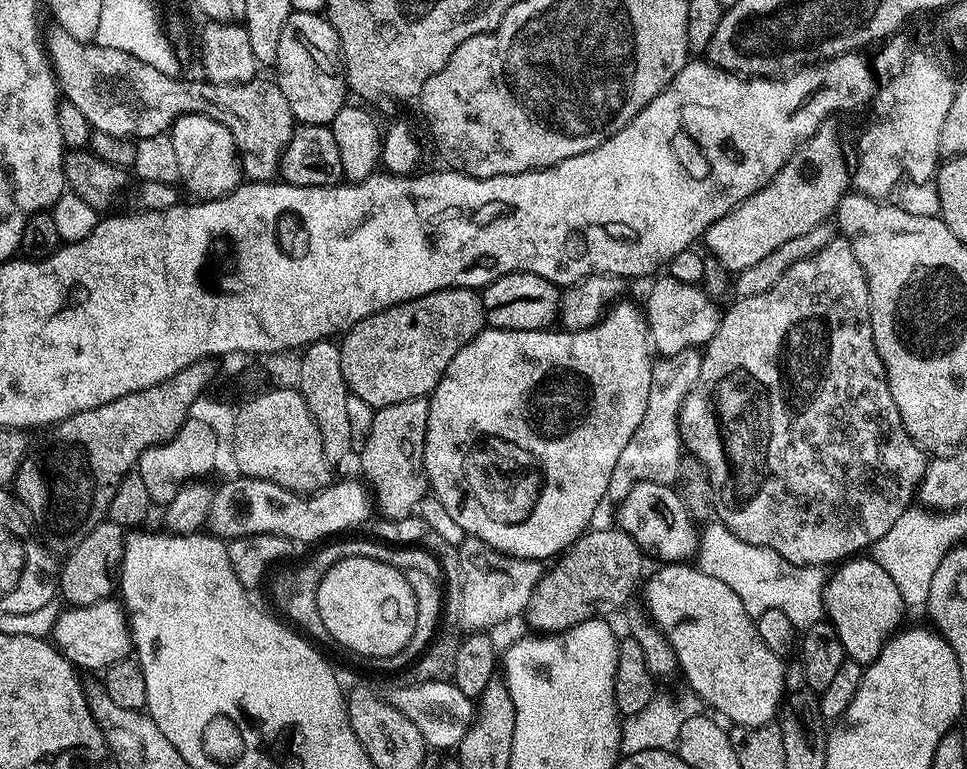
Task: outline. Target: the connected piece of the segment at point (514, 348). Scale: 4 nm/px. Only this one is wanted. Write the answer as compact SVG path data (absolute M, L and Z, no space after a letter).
M613 303L611 307L601 316L599 324L595 324L593 328L586 330L578 330L577 332L566 332L563 330L541 330L531 332L530 330L506 330L505 328L485 327L484 331L479 332L474 339L466 342L466 346L462 346L462 350L458 350L458 354L454 354L454 358L450 358L450 366L446 366L446 374L442 374L442 378L438 382L438 386L430 394L428 401L428 422L426 424L426 442L424 443L424 465L428 474L428 483L431 491L436 499L442 502L442 506L446 506L446 511L454 518L454 522L458 522L458 526L462 526L464 533L470 536L477 536L482 542L486 542L492 548L499 549L500 552L510 553L512 556L521 556L524 560L547 561L547 556L559 557L566 549L571 547L573 541L583 536L589 531L592 519L596 516L596 511L600 508L600 503L605 503L608 495L608 487L610 486L610 474L614 474L614 466L618 462L618 454L622 454L626 442L630 442L630 438L634 438L634 430L638 430L642 423L642 414L646 414L646 401L650 399L650 386L652 385L652 365L653 357L648 357L650 353L650 341L648 339L648 318L644 315L639 307L636 308L632 304Z

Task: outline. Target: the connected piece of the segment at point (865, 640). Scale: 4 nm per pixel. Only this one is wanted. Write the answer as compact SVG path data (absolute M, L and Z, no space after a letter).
M849 558L835 569L836 573L827 577L824 585L824 610L827 623L834 626L844 647L845 657L865 666L872 664L874 658L884 649L901 627L906 605L894 578L878 566L874 558Z

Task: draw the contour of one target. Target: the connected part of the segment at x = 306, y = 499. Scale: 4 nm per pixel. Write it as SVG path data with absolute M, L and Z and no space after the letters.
M249 476L235 479L218 488L212 497L212 513L208 516L208 524L220 538L273 532L293 542L324 542L347 533L344 532L347 528L366 523L372 516L372 508L374 512L374 496L369 485L356 478L337 479L322 491L308 495L291 492L274 482Z

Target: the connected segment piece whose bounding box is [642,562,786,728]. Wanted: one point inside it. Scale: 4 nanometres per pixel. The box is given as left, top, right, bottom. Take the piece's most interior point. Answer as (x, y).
(716, 643)

